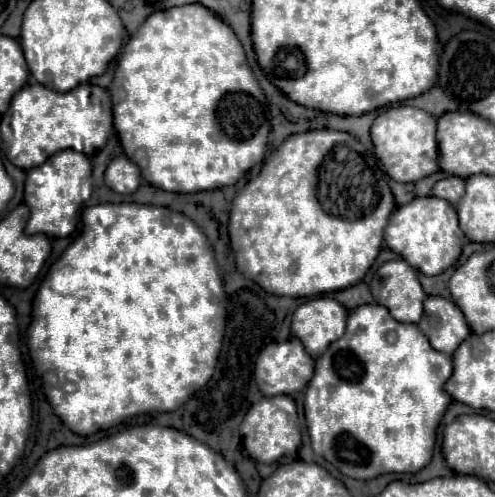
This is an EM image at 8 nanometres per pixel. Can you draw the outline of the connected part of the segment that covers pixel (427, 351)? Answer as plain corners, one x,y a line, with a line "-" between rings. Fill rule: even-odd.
361,305
353,309
345,335
331,343
315,361
315,375
305,391
305,421
313,451
343,475
363,481
385,473
421,471
431,461
437,425
451,403
451,397
443,391
451,371
451,357
435,351
417,325
391,319
383,305

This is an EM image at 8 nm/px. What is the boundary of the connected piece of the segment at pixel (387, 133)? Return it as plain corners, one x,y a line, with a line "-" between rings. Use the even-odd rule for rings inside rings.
399,105
381,113
371,125
371,141
375,145
375,155
383,163
387,175
401,183
419,181
439,169
437,165
437,139
435,139
437,119
423,109

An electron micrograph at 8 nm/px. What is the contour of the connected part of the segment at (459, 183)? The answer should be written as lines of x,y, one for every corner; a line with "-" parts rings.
447,177
435,183
433,195
449,201
451,205
457,205
457,201
463,197
463,187
465,187
465,181
461,177

